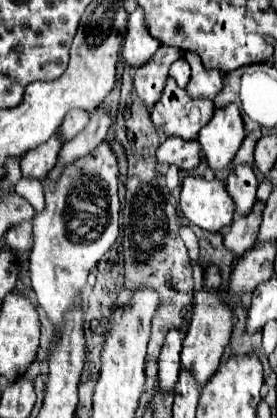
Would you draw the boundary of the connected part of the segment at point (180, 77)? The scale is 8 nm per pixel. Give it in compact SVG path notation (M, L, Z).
M179 58L177 62L173 62L173 64L171 64L169 76L171 76L171 78L175 78L175 82L177 82L177 86L179 86L179 88L185 88L185 86L187 86L187 82L189 82L189 76L191 76L189 64L187 64L183 58Z

